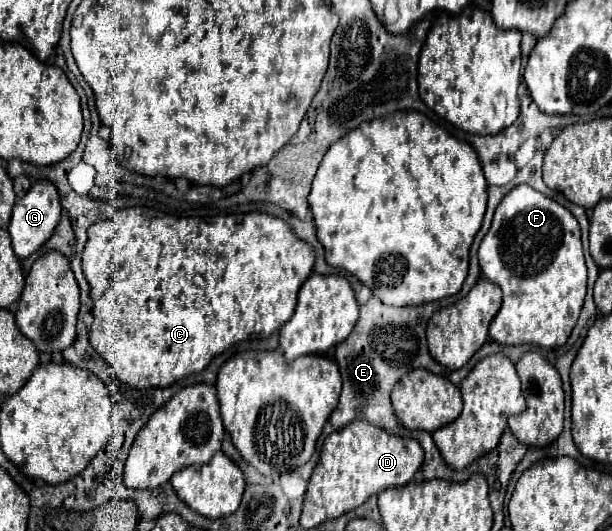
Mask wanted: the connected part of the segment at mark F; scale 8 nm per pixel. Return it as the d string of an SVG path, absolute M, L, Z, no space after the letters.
M515 187L509 191L493 217L493 225L481 241L479 265L483 275L497 283L503 291L503 305L491 321L489 335L501 345L539 345L539 347L561 347L567 343L577 317L583 307L587 289L587 267L581 245L581 231L577 219L563 205L531 191L531 187Z

